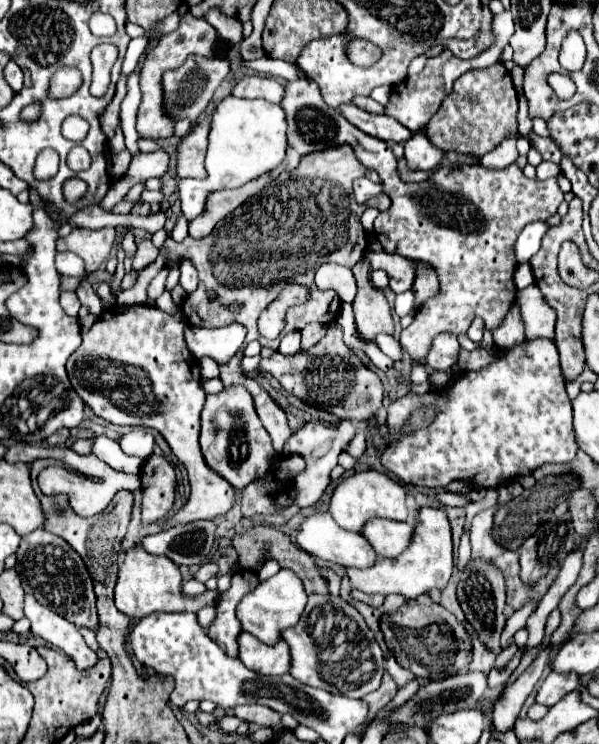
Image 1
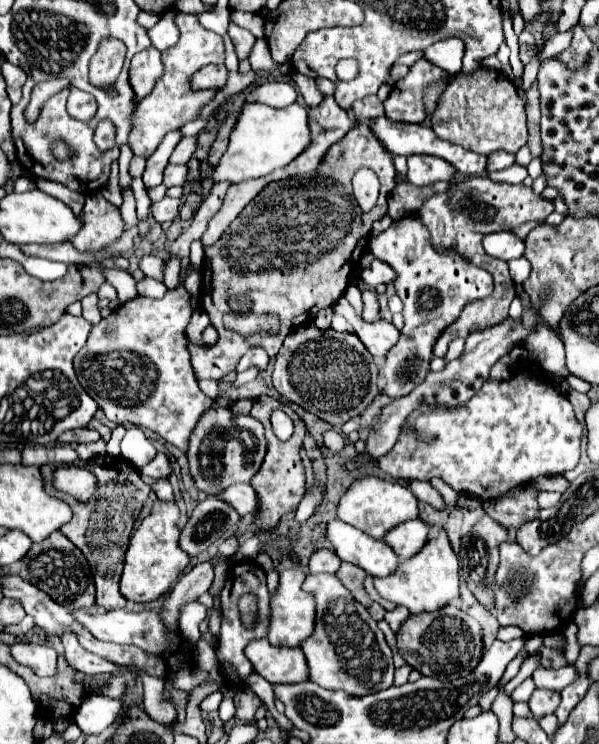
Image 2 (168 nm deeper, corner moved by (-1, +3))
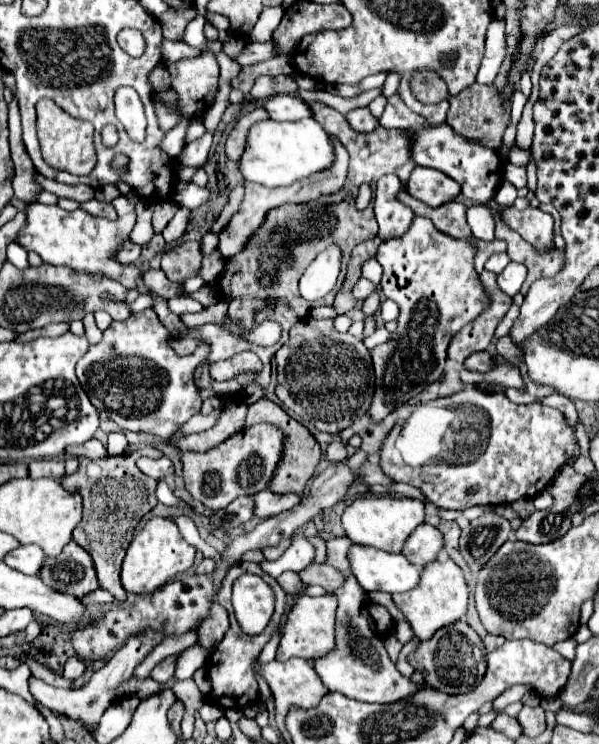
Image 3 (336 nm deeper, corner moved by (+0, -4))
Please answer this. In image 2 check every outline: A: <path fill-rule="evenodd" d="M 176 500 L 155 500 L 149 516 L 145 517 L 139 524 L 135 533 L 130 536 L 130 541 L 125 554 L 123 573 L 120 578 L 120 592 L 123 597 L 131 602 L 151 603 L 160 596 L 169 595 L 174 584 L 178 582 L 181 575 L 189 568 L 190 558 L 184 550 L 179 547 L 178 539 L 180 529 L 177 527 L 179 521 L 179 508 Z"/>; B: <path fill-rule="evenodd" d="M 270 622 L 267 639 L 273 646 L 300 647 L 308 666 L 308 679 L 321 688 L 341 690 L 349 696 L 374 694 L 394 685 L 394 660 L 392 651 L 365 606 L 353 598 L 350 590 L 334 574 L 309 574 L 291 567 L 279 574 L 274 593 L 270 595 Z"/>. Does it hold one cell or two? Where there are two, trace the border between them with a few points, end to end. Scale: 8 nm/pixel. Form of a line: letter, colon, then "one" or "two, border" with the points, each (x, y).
A: one
B: two, border (306, 575), (301, 587), (312, 595), (315, 615), (311, 634), (300, 643), (300, 646)

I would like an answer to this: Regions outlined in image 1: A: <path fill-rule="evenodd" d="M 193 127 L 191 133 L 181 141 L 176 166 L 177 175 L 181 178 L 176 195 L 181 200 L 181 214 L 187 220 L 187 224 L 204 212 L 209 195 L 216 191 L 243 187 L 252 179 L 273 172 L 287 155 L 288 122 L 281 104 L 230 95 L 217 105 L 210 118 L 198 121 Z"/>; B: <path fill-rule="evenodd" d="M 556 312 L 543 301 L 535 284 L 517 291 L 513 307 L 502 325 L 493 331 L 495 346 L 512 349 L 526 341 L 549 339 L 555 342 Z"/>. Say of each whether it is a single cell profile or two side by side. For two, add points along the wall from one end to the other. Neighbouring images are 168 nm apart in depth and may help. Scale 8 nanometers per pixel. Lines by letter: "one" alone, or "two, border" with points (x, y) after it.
A: two, border (210, 118), (208, 144), (204, 157), (206, 174), (203, 178), (181, 178)
B: two, border (514, 302), (519, 308), (525, 339)

